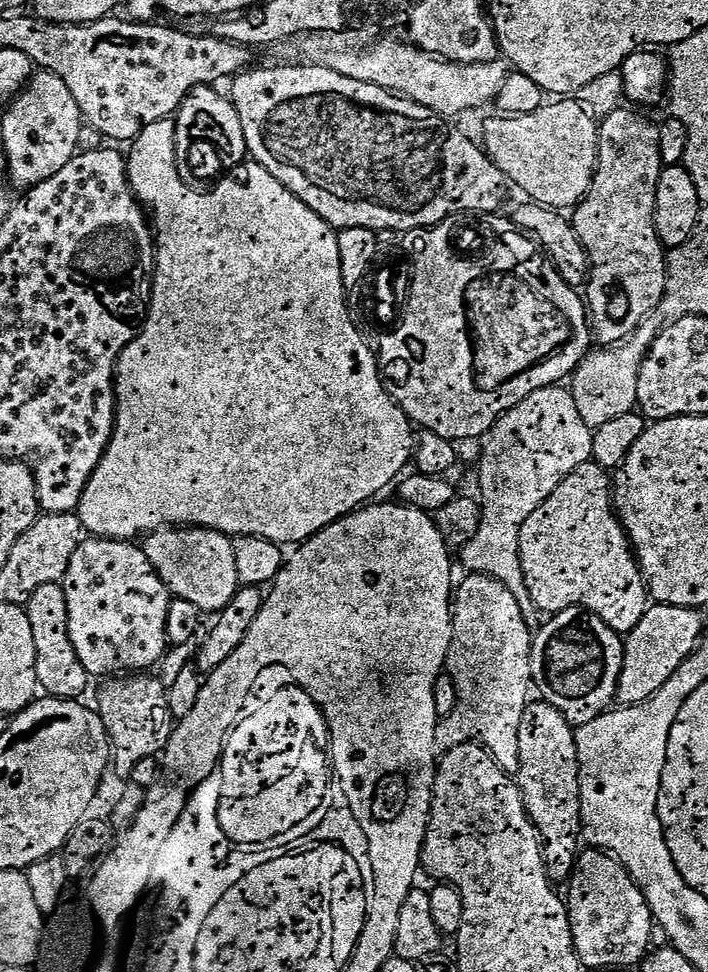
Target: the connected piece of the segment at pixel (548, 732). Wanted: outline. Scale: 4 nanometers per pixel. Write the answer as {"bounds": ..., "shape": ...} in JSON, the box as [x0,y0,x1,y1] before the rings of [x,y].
{"bounds":[514,701,580,876],"shape":[[[529,701],[517,719],[514,751],[518,772],[514,777],[514,796],[523,815],[530,821],[535,839],[537,836],[542,843],[550,844],[546,854],[550,858],[556,857],[553,870],[558,876],[565,876],[575,864],[580,850],[580,841],[576,837],[577,793],[573,783],[574,730],[561,709],[550,702],[541,701]]]}

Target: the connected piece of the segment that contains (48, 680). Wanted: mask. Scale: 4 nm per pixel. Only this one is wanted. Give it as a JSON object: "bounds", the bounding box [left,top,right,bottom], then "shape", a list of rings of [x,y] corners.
{"bounds":[26,584,90,700],"shape":[[[47,584],[38,590],[28,599],[26,615],[32,645],[36,655],[36,682],[41,689],[44,688],[49,697],[57,700],[76,700],[88,688],[90,677],[88,671],[80,665],[71,644],[68,633],[67,604],[64,597],[64,589],[60,584]]]}

